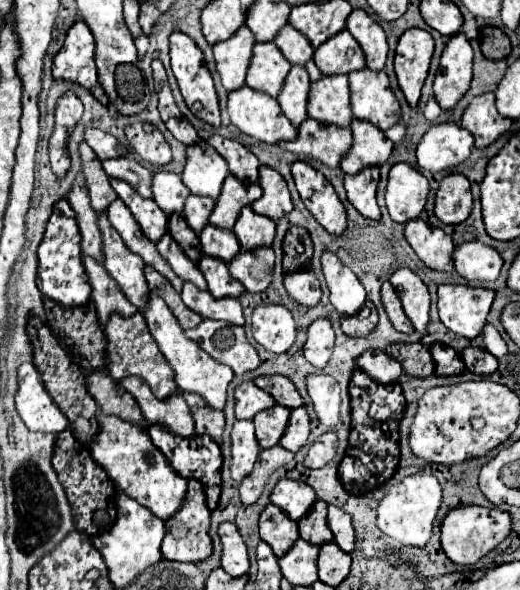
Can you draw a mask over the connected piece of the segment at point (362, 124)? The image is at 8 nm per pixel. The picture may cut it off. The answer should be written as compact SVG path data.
M353 119L351 131L353 145L351 151L347 151L347 155L341 161L343 173L355 175L369 165L383 165L389 159L393 143L375 125L361 119Z

